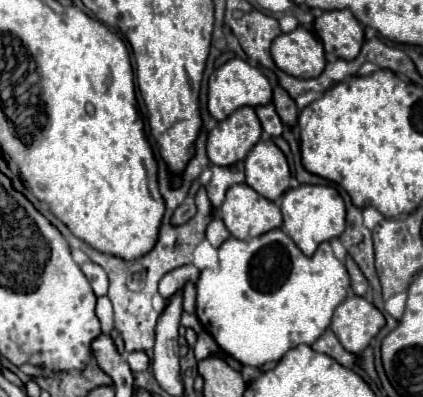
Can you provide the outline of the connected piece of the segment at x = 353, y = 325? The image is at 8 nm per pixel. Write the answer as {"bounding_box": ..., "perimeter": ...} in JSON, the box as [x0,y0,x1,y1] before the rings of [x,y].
{"bounding_box":[331,296,385,354],"perimeter":[[[349,296],[339,304],[331,320],[331,330],[351,354],[363,352],[383,326],[385,316],[361,296]]]}

